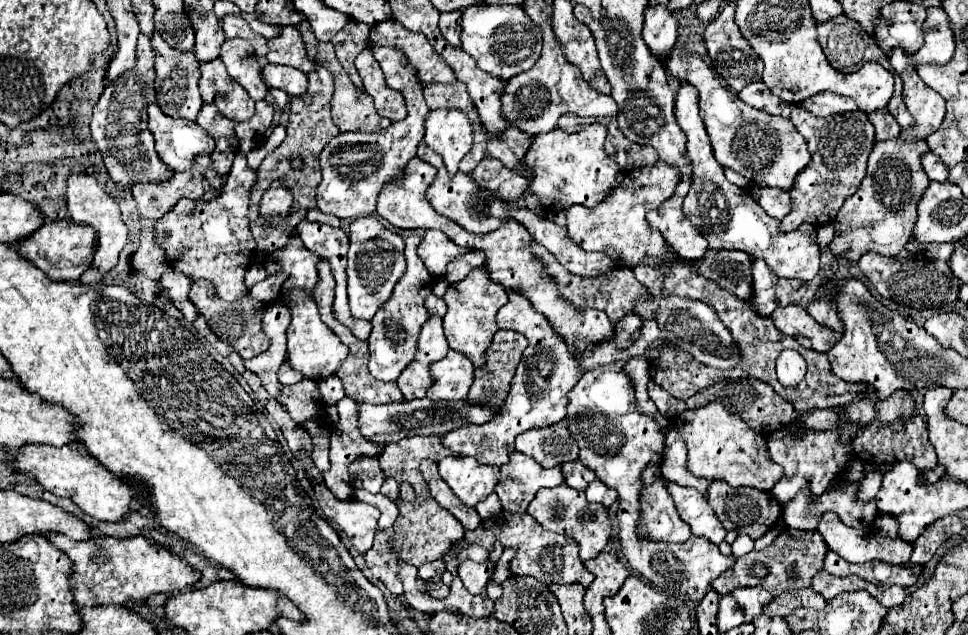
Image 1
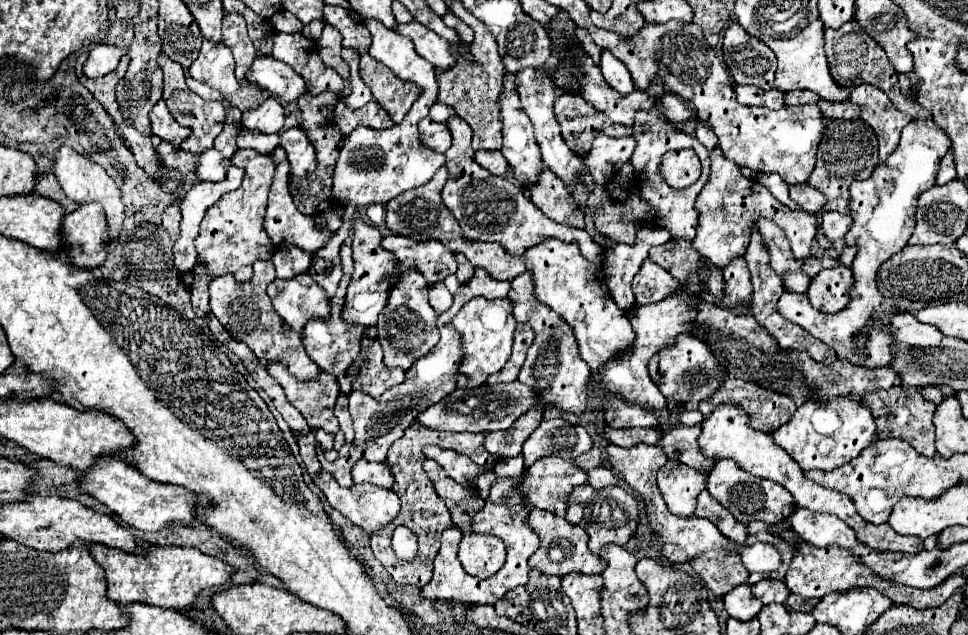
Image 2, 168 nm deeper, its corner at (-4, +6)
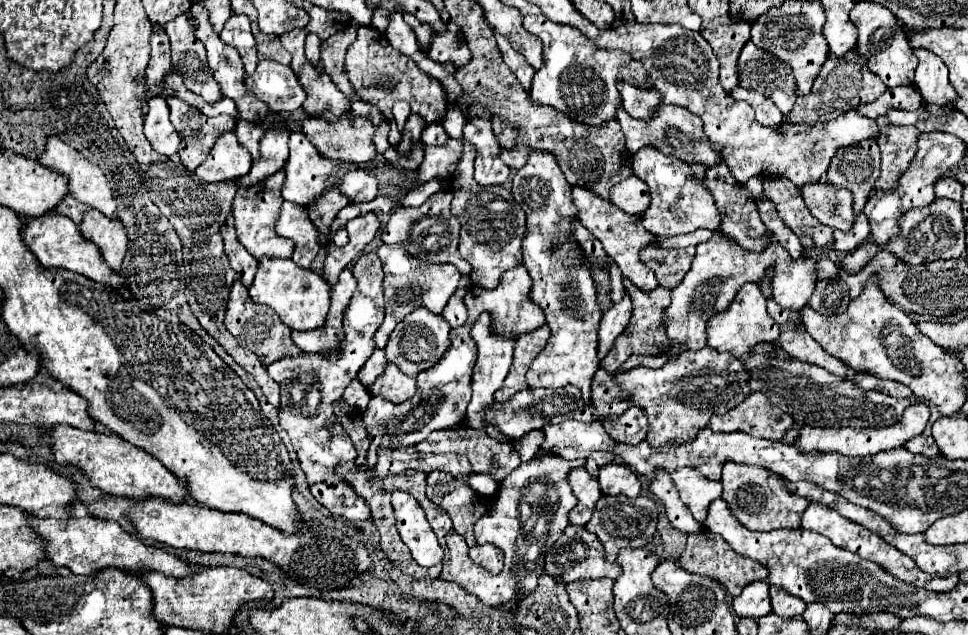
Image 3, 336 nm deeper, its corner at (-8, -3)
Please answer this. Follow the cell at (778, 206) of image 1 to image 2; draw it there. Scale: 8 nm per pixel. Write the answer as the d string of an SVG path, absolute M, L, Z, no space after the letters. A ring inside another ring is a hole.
M808 183L804 185L792 185L790 187L790 197L804 209L810 213L820 213L824 209L826 203L826 195L814 187L810 187Z

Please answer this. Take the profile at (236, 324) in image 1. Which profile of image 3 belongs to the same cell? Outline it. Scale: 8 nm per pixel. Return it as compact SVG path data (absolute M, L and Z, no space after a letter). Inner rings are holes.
M238 280L234 282L232 292L230 292L224 324L226 324L226 328L230 330L230 334L234 338L242 338L250 346L250 350L260 358L260 362L264 366L268 366L274 360L280 360L284 356L298 356L298 354L302 354L302 350L292 342L292 330L282 324L282 320L276 316L276 312L272 312L272 308L268 308L264 304L256 304L250 298L248 288L242 286Z

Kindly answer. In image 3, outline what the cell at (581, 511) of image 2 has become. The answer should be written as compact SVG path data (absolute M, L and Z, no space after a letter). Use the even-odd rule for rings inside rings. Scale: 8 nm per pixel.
M602 496L596 506L590 522L584 526L588 532L594 532L600 542L604 544L604 556L608 562L614 562L618 556L618 550L622 548L644 548L652 542L656 534L656 520L658 520L658 508L656 502L648 496L638 498L626 498L626 496Z

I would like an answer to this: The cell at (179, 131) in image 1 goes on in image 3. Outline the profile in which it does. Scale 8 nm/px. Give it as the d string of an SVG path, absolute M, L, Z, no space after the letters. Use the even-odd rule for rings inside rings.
M156 96L148 102L148 114L144 116L144 136L152 144L152 148L160 154L172 156L178 152L180 136L170 124L168 104L162 96Z

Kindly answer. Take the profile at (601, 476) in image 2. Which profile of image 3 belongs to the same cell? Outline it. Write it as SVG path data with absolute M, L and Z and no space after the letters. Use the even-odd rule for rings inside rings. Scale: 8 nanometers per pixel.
M612 462L604 466L598 474L598 482L604 494L624 494L628 498L636 498L640 494L640 480L626 464Z

